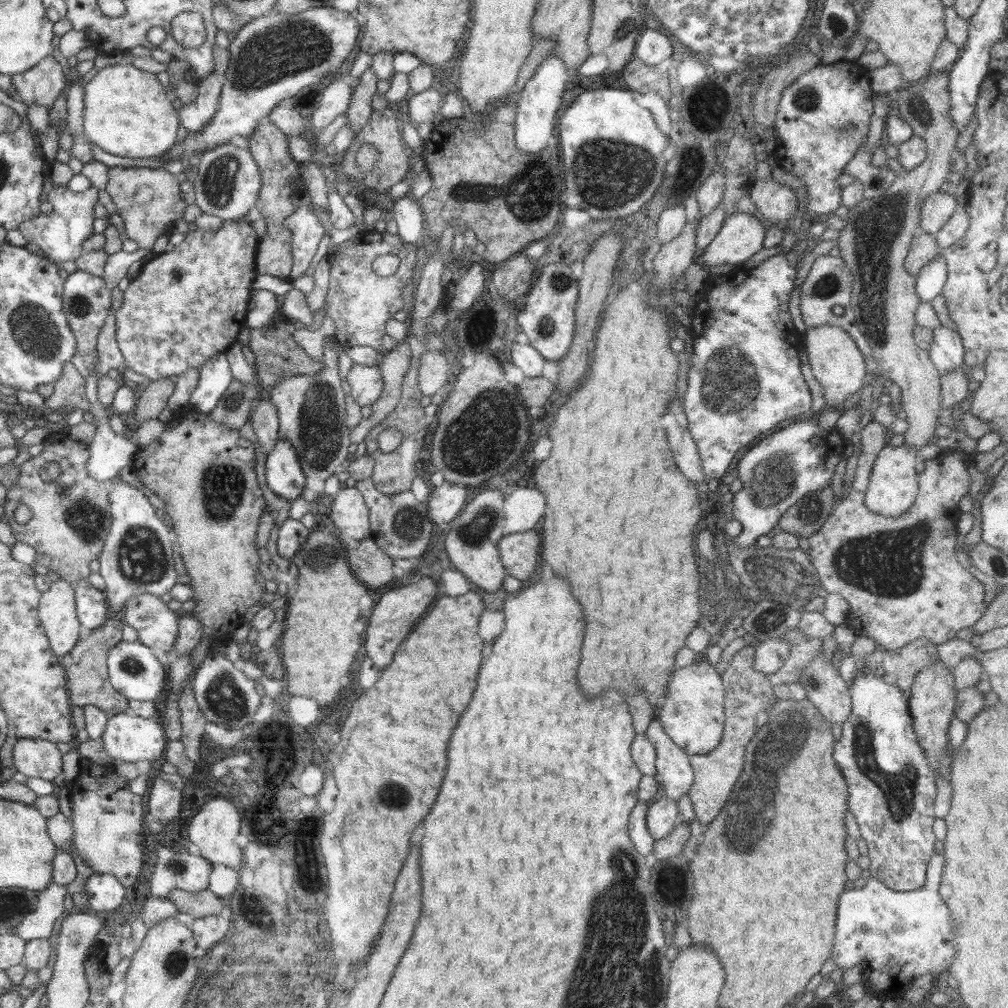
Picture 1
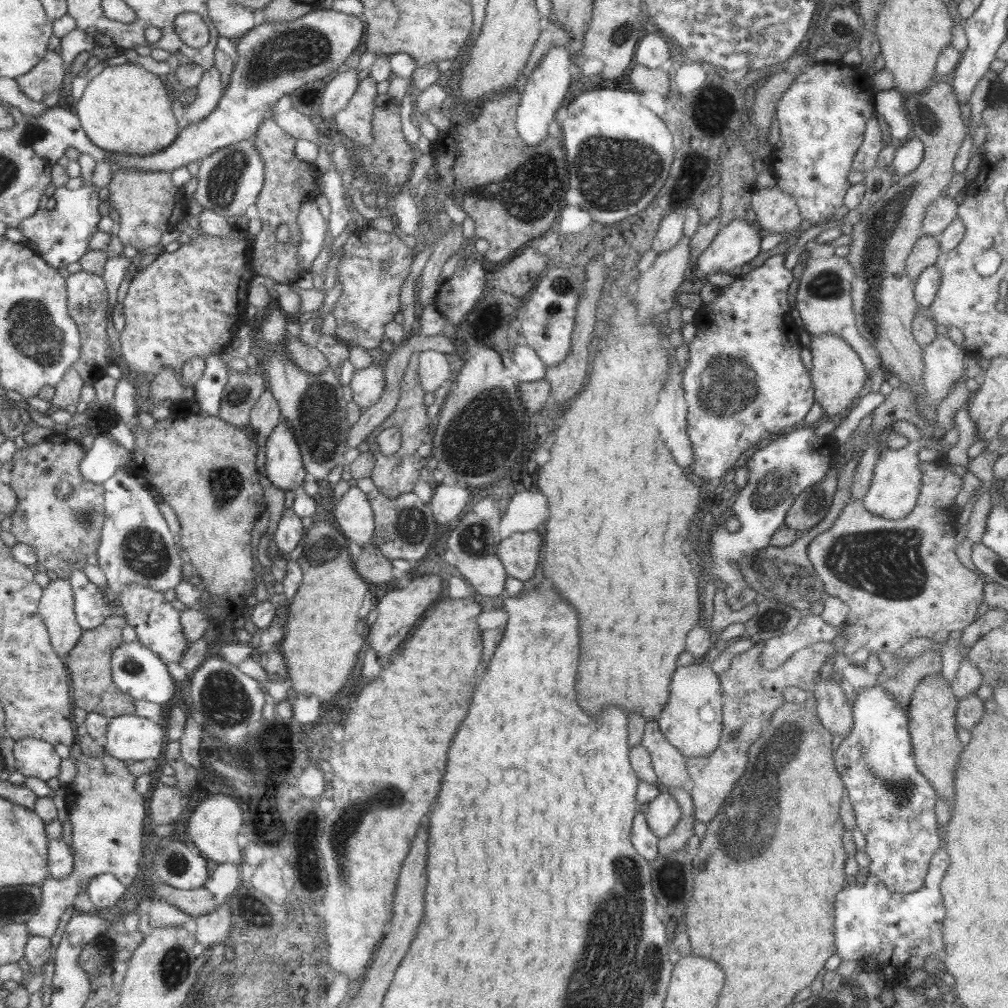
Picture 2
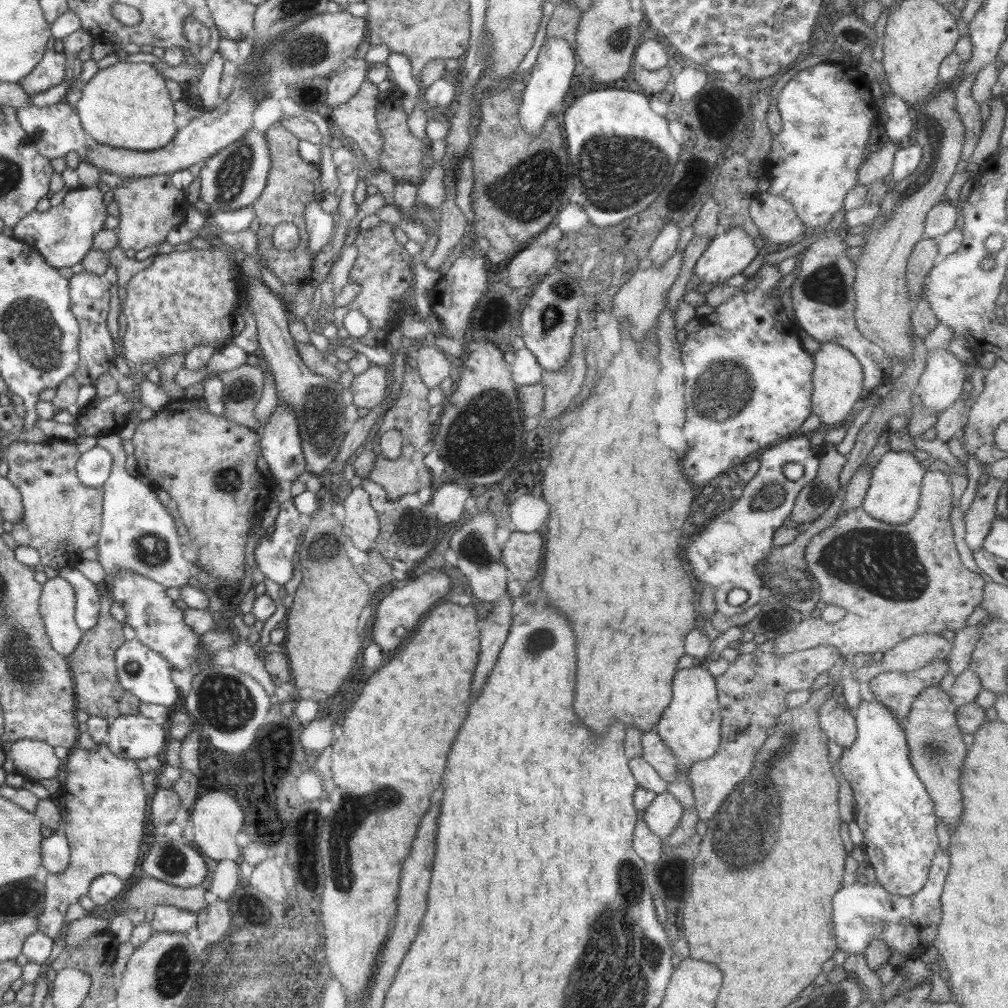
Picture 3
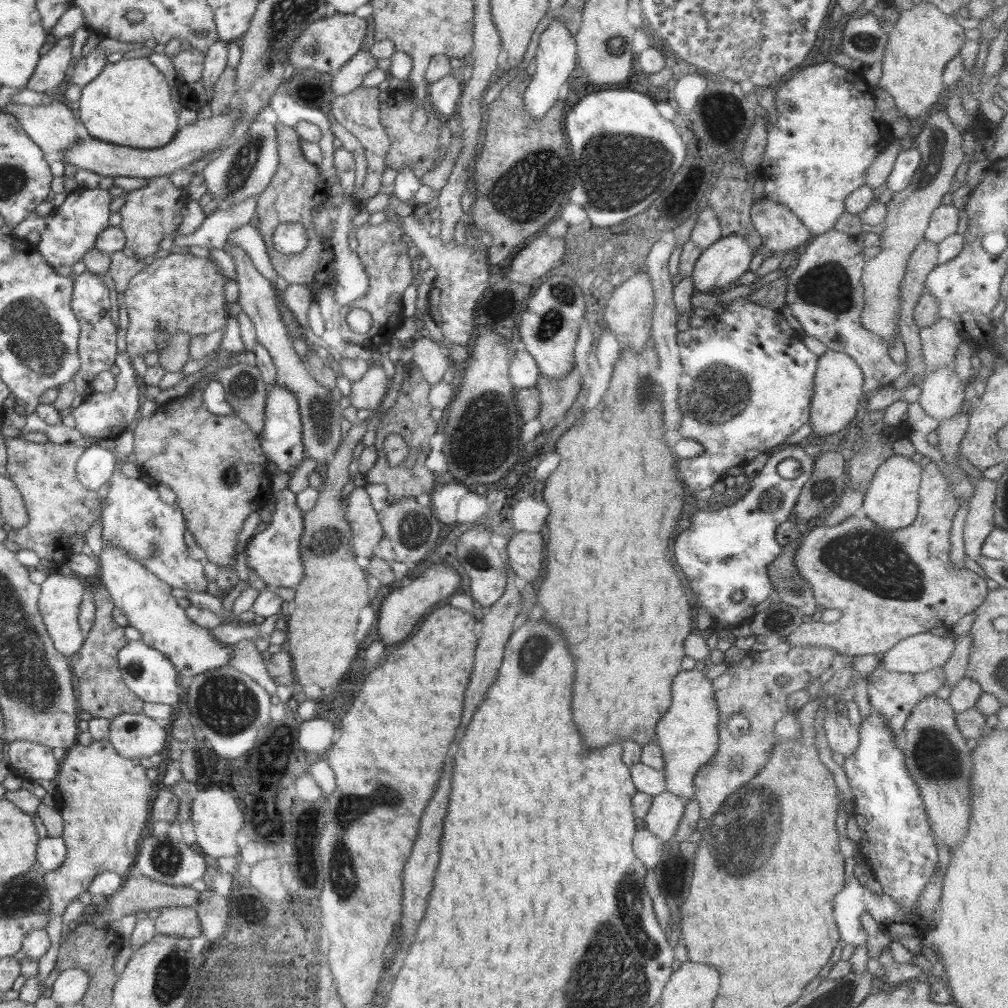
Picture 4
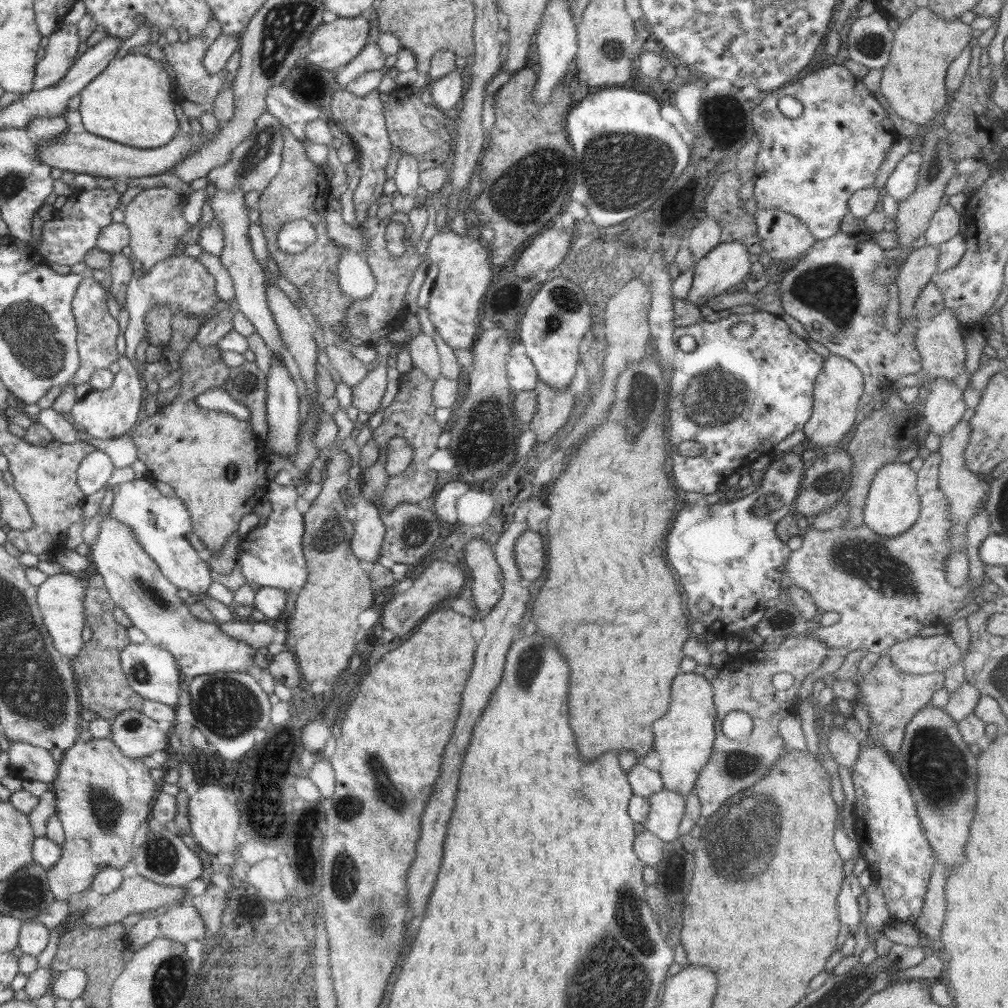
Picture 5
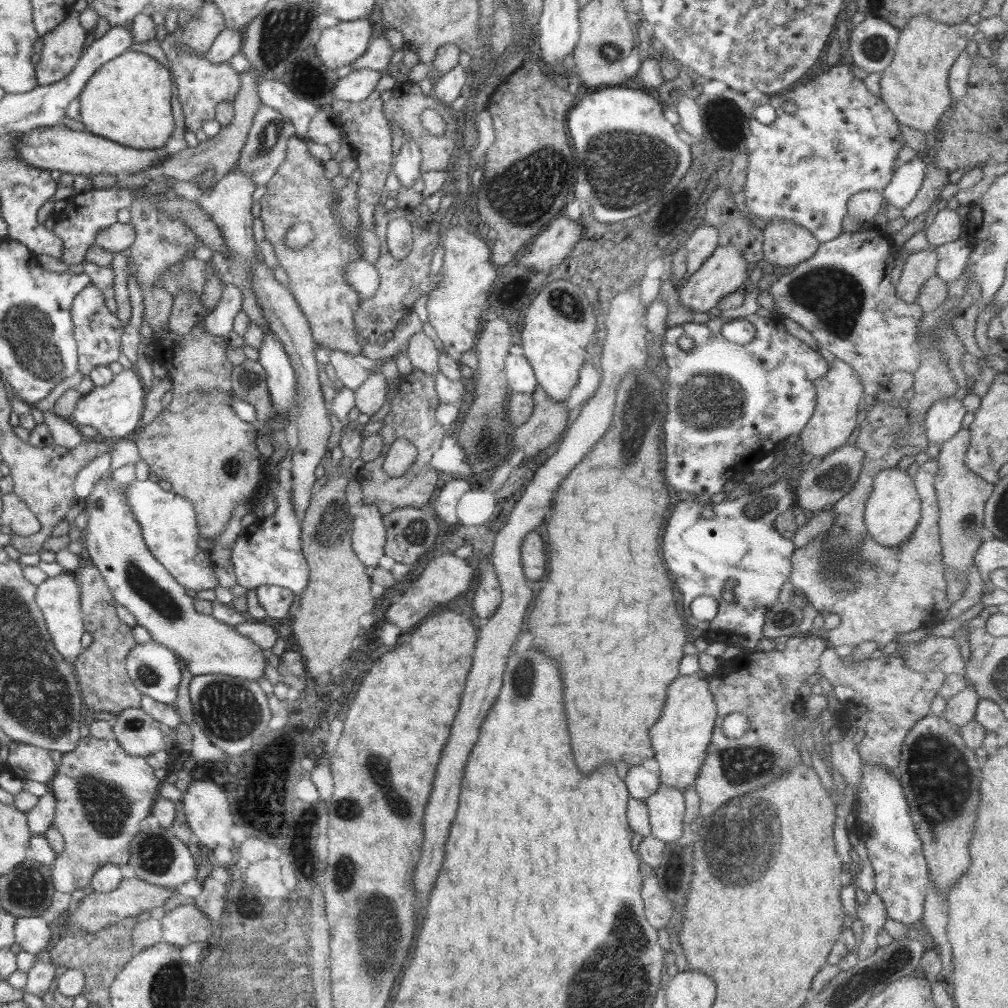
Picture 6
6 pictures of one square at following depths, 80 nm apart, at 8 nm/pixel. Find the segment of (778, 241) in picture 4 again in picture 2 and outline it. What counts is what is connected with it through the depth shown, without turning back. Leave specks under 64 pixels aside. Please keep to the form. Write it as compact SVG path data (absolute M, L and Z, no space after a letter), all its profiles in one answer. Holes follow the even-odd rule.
M778 185L763 188L757 187L749 194L752 210L759 222L762 233L781 234L784 238L800 226L802 217L794 198L783 191Z

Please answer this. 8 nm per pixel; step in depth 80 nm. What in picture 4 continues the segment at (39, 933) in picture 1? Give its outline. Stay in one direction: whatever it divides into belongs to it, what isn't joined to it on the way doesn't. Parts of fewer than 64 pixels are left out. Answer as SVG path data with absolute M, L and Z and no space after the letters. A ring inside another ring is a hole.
M108 739L93 740L88 746L80 744L72 746L67 750L66 758L59 764L59 775L55 780L56 795L58 796L57 808L63 820L63 835L61 837L67 846L67 857L58 870L46 872L43 875L50 899L52 917L48 919L45 926L51 940L51 947L39 959L40 995L43 995L46 990L45 980L48 978L48 974L57 968L56 962L60 956L61 948L62 918L68 904L78 899L79 894L89 890L90 883L95 876L103 872L115 872L123 877L130 872L130 867L135 863L139 853L138 839L142 834L142 828L146 826L148 806L152 800L152 792L154 792L152 781L146 777L146 771L147 769L140 765L140 760L124 758L118 754Z

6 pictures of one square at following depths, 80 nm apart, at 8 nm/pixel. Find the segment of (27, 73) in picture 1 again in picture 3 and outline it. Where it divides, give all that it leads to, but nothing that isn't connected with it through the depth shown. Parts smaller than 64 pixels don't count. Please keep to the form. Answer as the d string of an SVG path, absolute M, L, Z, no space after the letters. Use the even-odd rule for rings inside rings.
M47 49L34 70L22 78L19 84L26 94L32 96L60 84L69 72L65 50L58 53L55 50Z

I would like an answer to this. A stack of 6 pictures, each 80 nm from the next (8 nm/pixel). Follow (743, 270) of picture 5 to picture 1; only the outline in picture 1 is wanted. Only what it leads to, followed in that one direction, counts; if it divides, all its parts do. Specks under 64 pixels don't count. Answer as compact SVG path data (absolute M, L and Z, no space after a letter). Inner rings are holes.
M732 214L725 218L712 242L699 253L699 261L706 269L722 264L742 267L750 256L762 250L766 230L767 225L750 214Z

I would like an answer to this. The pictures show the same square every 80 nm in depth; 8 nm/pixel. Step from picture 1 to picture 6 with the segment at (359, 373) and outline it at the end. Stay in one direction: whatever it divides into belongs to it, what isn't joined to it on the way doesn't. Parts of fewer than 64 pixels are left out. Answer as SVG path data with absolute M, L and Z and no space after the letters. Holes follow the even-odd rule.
M370 372L368 378L354 391L355 406L361 413L372 416L385 403L386 379L382 372Z

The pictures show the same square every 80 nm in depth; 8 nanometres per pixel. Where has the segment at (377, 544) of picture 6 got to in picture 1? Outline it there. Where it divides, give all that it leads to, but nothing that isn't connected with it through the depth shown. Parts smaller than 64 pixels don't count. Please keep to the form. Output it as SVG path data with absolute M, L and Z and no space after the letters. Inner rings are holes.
M346 487L327 504L336 528L357 541L370 537L369 510L356 487Z

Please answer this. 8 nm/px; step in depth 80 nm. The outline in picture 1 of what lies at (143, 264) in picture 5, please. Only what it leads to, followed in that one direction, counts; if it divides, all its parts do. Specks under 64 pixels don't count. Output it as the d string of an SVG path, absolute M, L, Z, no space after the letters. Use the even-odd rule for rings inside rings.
M109 168L108 184L105 188L112 202L116 205L117 214L124 219L125 238L134 240L140 249L151 249L155 240L162 232L183 218L186 202L181 198L179 180L164 169L153 170L150 168ZM148 187L152 196L146 204L140 204L136 196L140 188Z

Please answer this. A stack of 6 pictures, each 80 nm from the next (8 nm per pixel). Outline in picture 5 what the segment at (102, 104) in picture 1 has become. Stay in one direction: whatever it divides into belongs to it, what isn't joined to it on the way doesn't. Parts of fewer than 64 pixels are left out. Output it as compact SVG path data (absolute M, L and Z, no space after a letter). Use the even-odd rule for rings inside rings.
M128 52L122 58L114 58L108 66L92 82L80 92L79 111L82 124L86 131L107 140L118 142L125 146L138 149L150 149L165 146L179 133L181 124L174 114L173 91L170 88L170 79L161 63L150 59L147 55Z

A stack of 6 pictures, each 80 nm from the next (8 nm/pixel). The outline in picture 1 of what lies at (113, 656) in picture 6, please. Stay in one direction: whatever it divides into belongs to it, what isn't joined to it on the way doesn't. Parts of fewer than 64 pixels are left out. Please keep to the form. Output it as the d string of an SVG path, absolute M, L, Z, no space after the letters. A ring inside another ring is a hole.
M120 617L109 619L100 627L92 629L90 636L84 642L76 644L76 647L70 651L65 661L65 675L67 676L67 690L72 705L80 707L94 705L109 717L113 717L115 714L129 713L129 699L111 686L107 669L108 654L114 646L122 641L124 625Z

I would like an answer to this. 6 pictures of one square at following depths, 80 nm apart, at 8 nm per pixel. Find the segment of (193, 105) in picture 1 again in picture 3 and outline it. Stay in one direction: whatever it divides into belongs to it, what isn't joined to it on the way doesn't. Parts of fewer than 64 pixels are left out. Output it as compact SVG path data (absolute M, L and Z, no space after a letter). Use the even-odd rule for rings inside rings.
M217 50L210 60L204 65L203 71L197 82L198 94L202 100L202 108L211 110L217 106L220 101L219 84L223 69L227 67L228 62Z

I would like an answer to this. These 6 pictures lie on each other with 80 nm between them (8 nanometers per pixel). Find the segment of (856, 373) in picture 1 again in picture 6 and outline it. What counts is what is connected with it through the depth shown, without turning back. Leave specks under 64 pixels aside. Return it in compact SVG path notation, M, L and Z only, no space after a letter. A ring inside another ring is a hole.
M835 359L829 365L825 377L813 383L817 394L816 408L808 424L801 430L799 440L802 441L803 453L812 454L816 461L853 439L858 426L858 402L864 397L864 392L854 370L840 359Z

